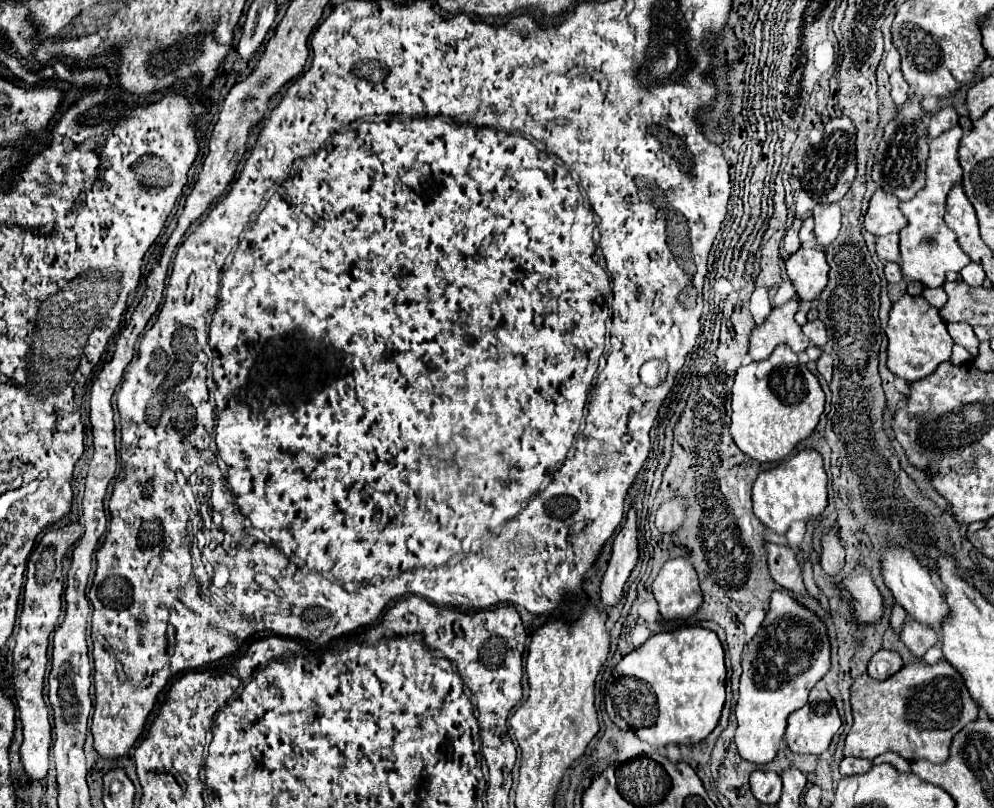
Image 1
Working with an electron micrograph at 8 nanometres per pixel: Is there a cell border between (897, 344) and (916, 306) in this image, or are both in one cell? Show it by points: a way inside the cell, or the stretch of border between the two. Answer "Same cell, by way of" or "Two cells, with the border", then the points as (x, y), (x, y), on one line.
Same cell, by way of (909, 325)

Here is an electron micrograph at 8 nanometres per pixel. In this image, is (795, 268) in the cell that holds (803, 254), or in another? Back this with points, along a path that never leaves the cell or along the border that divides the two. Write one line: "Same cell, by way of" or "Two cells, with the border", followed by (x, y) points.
Same cell, by way of (797, 260)

